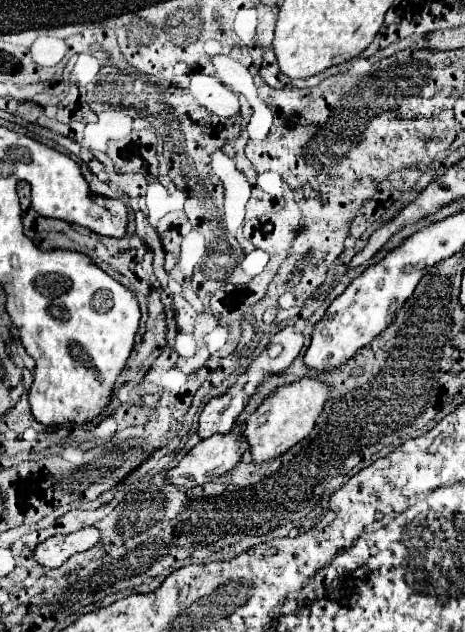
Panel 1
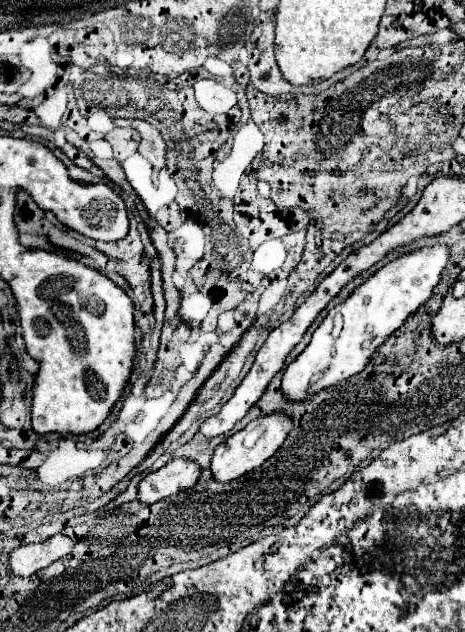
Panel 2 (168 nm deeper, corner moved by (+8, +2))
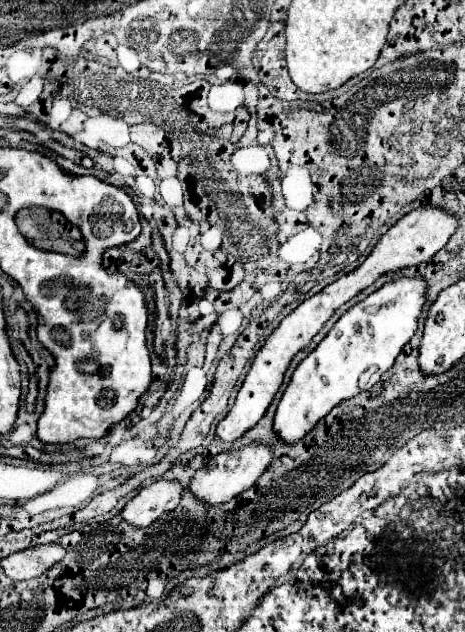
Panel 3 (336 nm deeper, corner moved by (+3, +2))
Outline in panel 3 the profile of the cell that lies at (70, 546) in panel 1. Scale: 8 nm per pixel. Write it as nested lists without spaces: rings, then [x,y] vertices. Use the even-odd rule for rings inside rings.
[[[43,544],[3,558],[1,566],[11,580],[31,580],[61,562],[65,554],[67,550],[61,544]]]

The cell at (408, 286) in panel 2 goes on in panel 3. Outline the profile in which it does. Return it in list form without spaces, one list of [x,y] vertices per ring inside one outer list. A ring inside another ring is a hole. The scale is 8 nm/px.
[[[395,278],[383,284],[377,292],[357,302],[347,310],[317,348],[295,368],[275,412],[275,432],[281,440],[297,442],[341,400],[353,398],[375,386],[387,372],[403,346],[417,330],[417,318],[425,306],[427,280]]]

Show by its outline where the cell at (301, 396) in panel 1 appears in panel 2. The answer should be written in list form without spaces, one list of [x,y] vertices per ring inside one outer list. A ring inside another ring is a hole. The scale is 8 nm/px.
[[[282,412],[260,416],[258,420],[250,422],[244,430],[236,432],[234,436],[230,436],[228,440],[224,440],[222,444],[216,446],[216,450],[212,454],[212,462],[210,462],[212,478],[226,484],[226,482],[232,482],[252,470],[260,468],[282,446],[290,428],[292,428],[292,420]]]

